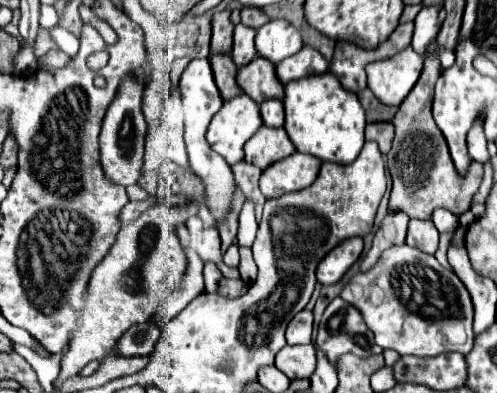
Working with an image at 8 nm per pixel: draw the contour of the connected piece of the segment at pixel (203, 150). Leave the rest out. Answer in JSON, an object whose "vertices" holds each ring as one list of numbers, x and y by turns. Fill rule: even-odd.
{"vertices":[[194,59,186,71,182,73,180,79,180,91,182,91,182,107,184,107,184,141,186,141,186,151,188,151,188,161,192,171,196,171,204,183,206,183,206,207,210,209,214,219,222,219,230,207,232,191,234,191,234,177,230,171,230,165,220,157,216,151,210,149,206,141,206,129,212,119,212,115,222,107,222,97,220,91,214,83,212,69,208,59]]}

